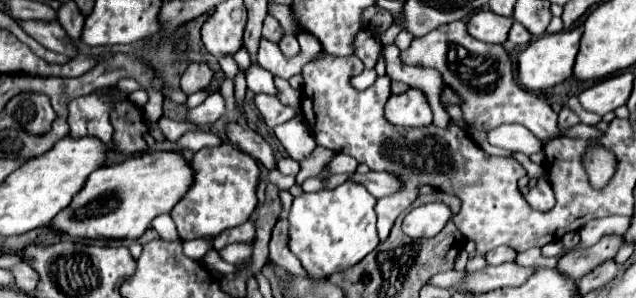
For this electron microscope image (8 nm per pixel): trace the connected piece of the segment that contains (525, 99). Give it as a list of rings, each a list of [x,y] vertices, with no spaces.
[[[452,21],[423,37],[415,37],[410,47],[400,53],[400,61],[408,65],[426,65],[438,69],[442,73],[444,83],[464,97],[464,119],[480,131],[490,131],[504,123],[520,123],[526,129],[530,129],[540,141],[560,135],[592,141],[604,135],[604,131],[584,123],[578,123],[562,131],[556,121],[556,113],[550,109],[550,105],[542,101],[538,95],[532,95],[530,91],[518,87],[518,83],[514,81],[512,63],[504,47],[476,41],[470,33],[466,33],[464,21]]]

